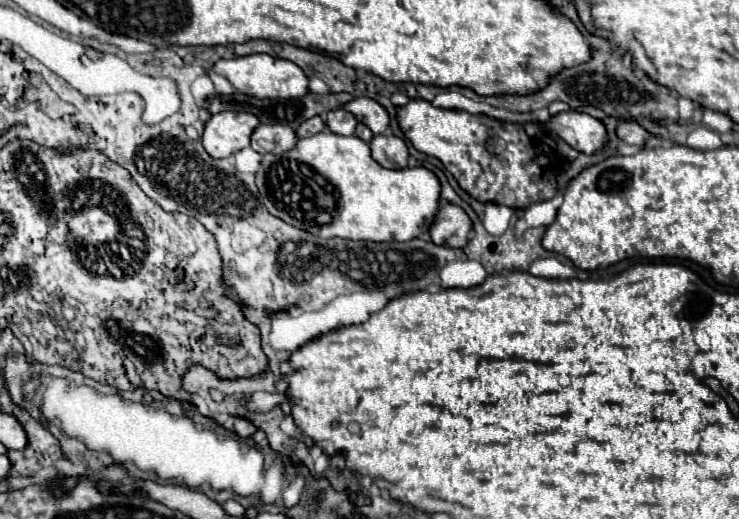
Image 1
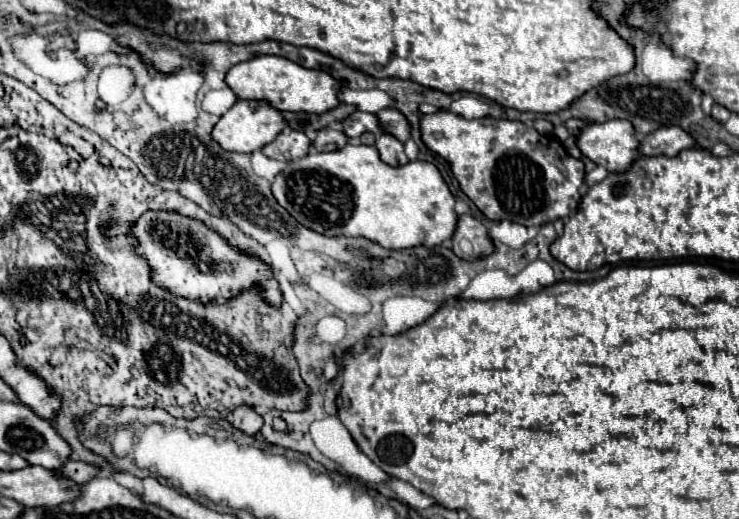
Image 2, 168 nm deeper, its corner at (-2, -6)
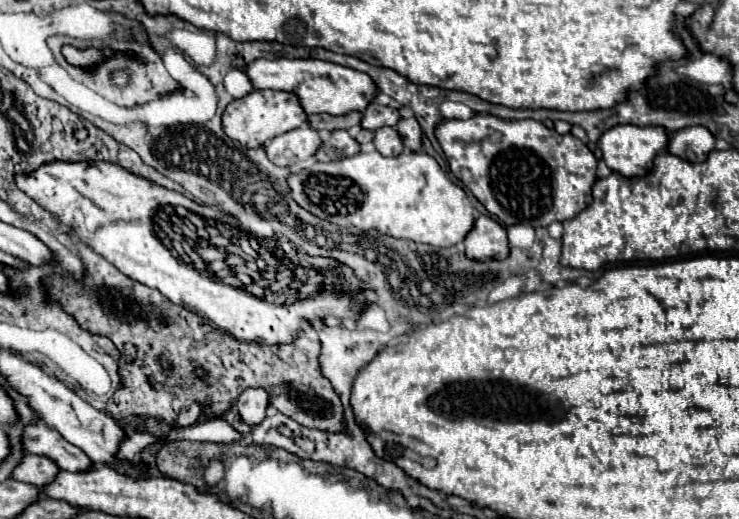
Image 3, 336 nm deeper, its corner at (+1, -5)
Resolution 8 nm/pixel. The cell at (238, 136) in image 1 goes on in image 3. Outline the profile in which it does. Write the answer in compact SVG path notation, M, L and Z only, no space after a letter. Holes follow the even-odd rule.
M253 90L247 96L233 100L223 112L223 132L237 140L245 148L259 148L267 140L299 128L307 120L307 114L301 110L297 96L289 92L275 92L275 90Z

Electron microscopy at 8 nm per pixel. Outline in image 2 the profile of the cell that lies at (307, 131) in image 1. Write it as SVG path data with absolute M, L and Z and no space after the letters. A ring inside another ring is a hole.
M326 127L318 133L318 137L314 139L314 149L324 153L324 151L338 151L340 147L344 147L348 143L348 135L344 135L344 131L340 129L332 129L332 127Z

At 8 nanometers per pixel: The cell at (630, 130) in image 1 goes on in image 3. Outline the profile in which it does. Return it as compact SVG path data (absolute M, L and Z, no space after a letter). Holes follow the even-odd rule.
M691 126L669 134L667 152L687 162L703 162L713 150L713 144L715 138L713 134L709 134L709 130L701 130L701 126Z

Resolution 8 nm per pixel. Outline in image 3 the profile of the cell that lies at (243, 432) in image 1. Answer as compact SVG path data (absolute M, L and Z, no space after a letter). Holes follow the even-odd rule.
M249 388L243 390L239 394L239 398L235 400L235 408L239 418L249 424L249 426L257 426L263 418L265 418L265 410L267 410L267 394L261 388Z

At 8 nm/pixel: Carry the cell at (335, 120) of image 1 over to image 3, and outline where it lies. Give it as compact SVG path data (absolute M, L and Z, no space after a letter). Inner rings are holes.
M371 102L365 110L363 110L363 120L361 120L361 128L365 130L379 130L383 126L395 126L399 120L399 112L395 108L389 106L381 106Z

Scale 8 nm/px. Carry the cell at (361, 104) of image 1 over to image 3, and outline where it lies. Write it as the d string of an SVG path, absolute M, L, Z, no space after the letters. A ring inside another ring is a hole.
M401 118L395 126L395 130L399 132L405 148L419 152L421 150L421 128L417 124L415 118Z

